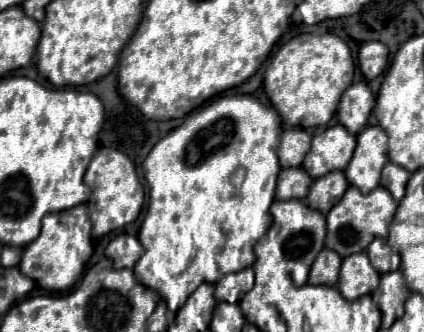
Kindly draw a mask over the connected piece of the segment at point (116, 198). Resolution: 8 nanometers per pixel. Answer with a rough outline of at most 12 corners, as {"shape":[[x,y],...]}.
{"shape":[[100,149],[84,175],[92,235],[132,223],[144,205],[134,163]]}

